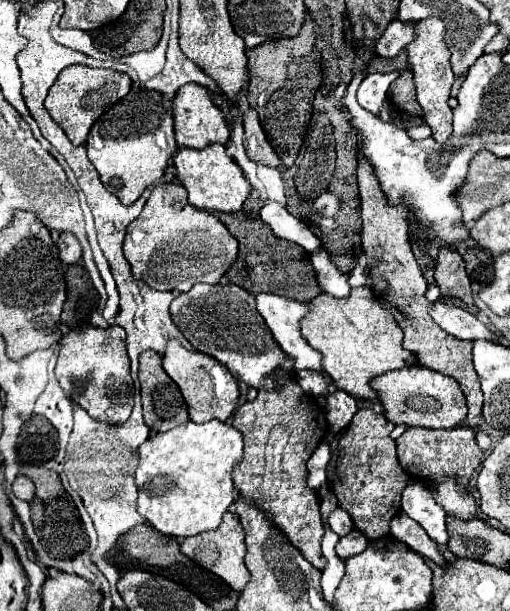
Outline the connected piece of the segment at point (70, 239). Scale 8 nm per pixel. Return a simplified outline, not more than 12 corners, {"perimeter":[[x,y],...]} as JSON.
{"perimeter":[[60,234],[58,250],[64,264],[82,260],[80,242],[74,234]]}

